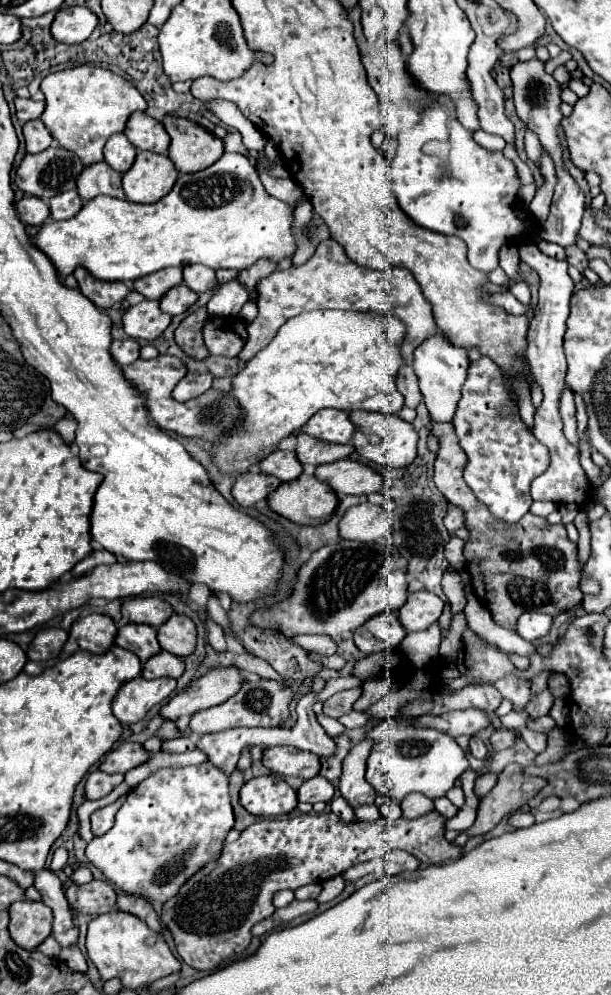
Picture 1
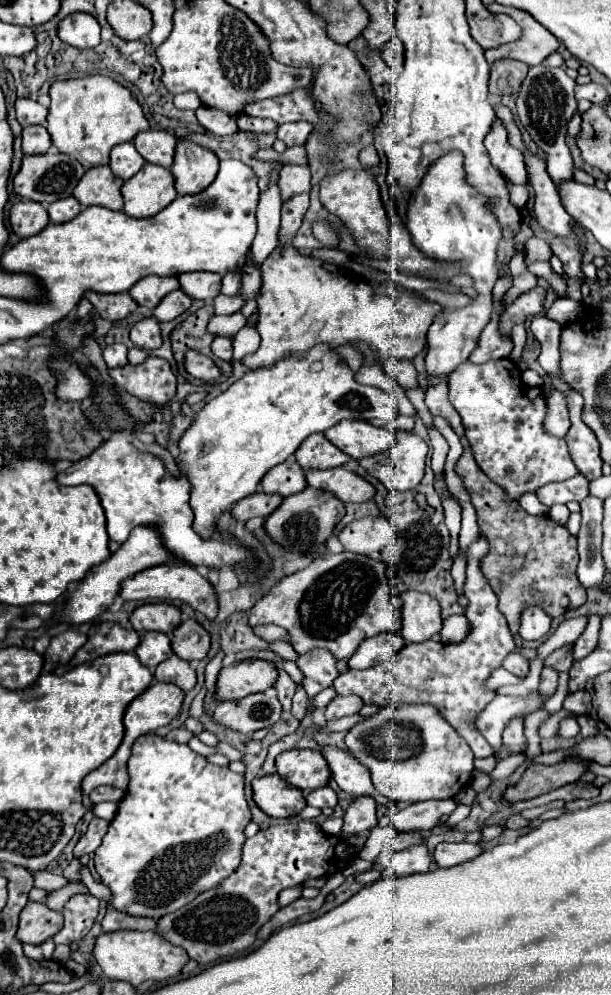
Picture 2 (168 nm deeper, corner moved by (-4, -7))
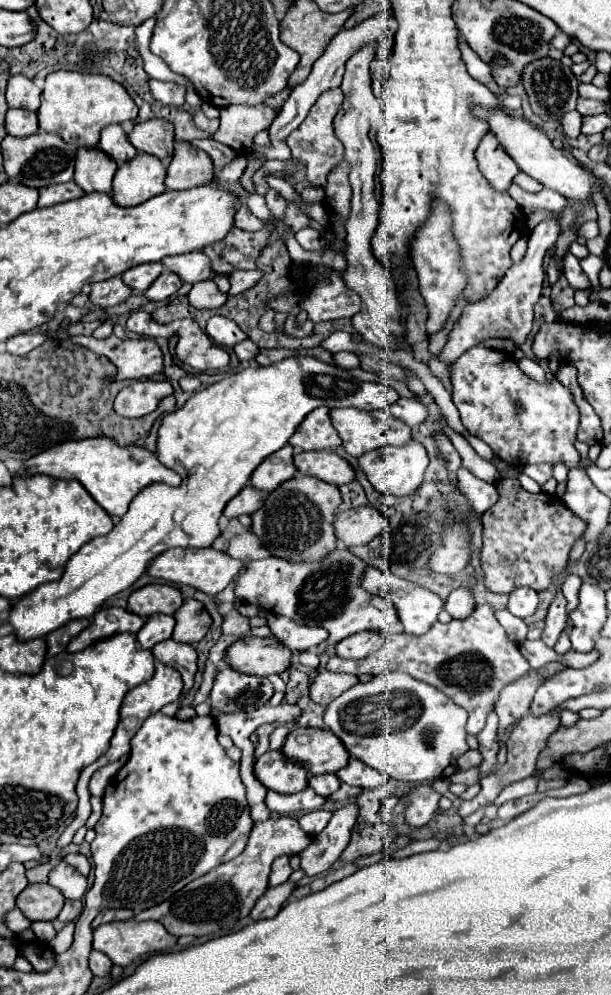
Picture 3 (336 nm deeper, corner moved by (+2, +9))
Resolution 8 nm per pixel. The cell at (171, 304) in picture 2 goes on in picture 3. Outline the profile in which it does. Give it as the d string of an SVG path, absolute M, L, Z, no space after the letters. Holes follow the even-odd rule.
M163 270L163 274L149 286L149 290L145 292L147 300L167 300L169 296L173 296L179 288L181 288L181 278L169 270Z

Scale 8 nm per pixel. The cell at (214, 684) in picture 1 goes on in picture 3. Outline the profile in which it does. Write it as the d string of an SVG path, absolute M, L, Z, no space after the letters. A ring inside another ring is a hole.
M275 636L271 638L241 638L227 648L225 662L239 672L255 676L271 676L289 670L291 656L287 646L283 646Z

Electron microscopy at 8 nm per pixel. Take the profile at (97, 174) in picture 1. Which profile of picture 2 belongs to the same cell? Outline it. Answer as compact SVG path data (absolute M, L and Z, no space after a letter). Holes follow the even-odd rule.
M95 166L79 180L73 196L83 206L105 206L109 210L123 210L121 198L123 180L119 180L109 166Z

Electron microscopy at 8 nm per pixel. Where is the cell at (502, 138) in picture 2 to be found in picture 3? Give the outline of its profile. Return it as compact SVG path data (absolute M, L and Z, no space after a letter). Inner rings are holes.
M485 134L475 152L475 158L485 180L489 180L495 190L507 192L513 176L517 174L517 164L513 164L513 160L509 160L509 156L505 156L505 152L497 148L497 140L493 140L493 136Z

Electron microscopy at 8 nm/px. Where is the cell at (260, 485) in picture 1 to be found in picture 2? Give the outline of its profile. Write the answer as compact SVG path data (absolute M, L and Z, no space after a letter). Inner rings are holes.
M255 492L253 496L247 496L243 500L239 500L235 504L235 508L231 510L231 514L237 518L237 520L243 520L247 522L249 518L255 518L255 516L269 516L279 504L281 504L281 496L277 494L267 494L267 492Z

